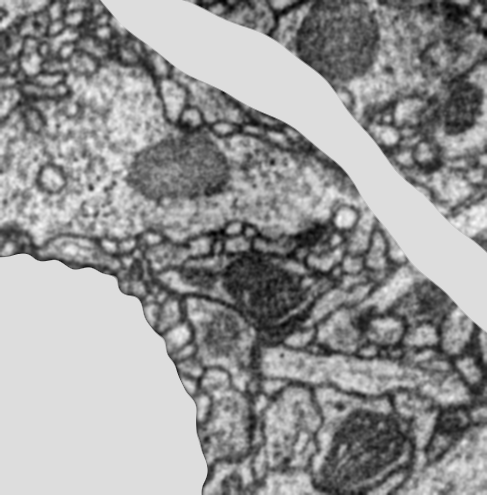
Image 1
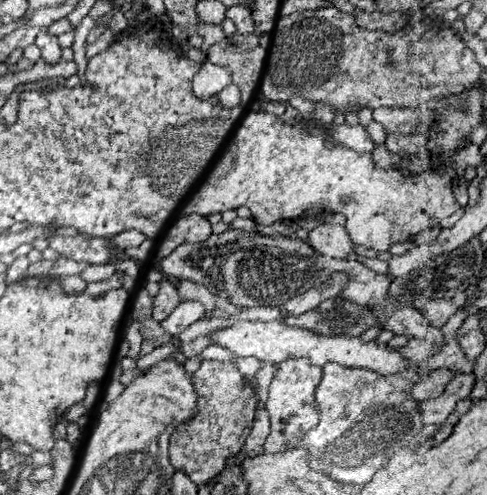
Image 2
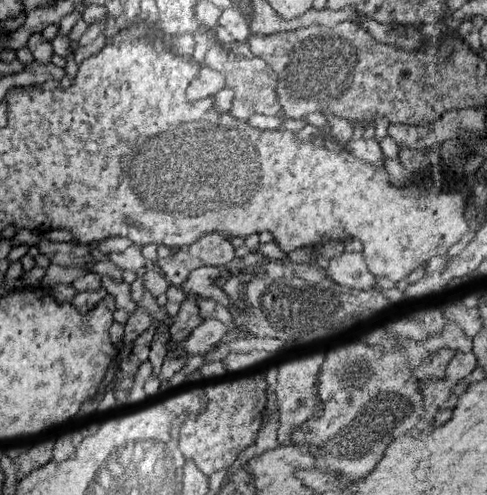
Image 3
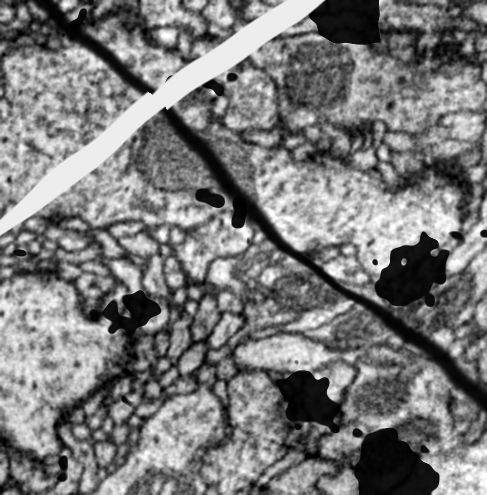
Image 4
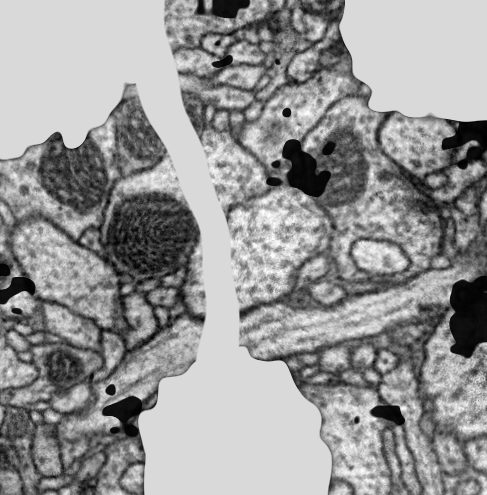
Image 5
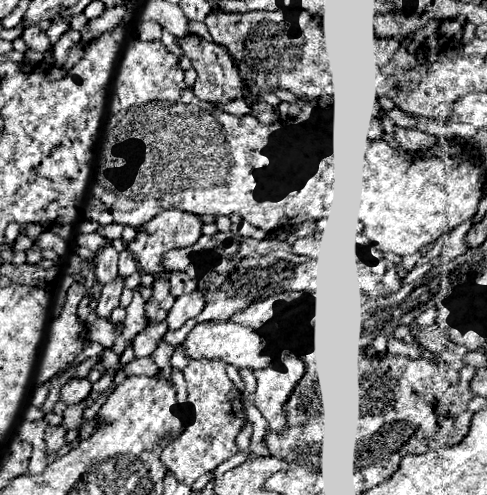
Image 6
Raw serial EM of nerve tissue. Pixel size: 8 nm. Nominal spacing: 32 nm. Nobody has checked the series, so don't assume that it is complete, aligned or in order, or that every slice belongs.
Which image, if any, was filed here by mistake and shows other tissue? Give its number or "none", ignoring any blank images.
5

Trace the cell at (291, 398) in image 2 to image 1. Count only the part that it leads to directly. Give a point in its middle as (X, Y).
(289, 426)

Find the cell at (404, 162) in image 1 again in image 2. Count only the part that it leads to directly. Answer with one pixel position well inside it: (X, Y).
(384, 162)

